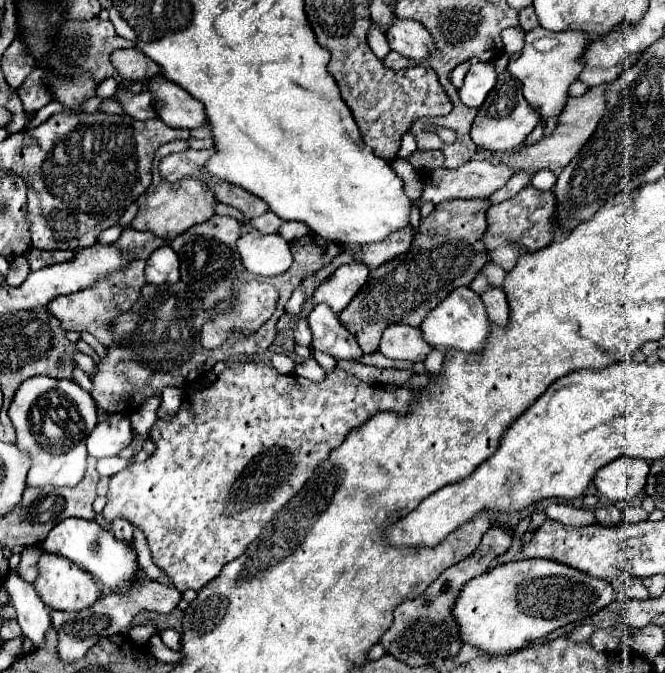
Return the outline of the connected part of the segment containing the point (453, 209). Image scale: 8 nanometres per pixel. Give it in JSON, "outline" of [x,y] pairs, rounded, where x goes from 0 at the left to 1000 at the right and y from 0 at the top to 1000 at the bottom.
{"outline":[[[734,294],[719,297],[674,297],[653,309],[653,315],[632,330],[632,348],[620,357],[614,377],[556,401],[553,419],[520,461],[511,464],[511,478],[538,505],[547,526],[568,517],[571,499],[586,481],[629,484],[638,470],[659,455],[683,428],[707,425],[719,404],[734,389],[728,348],[734,339],[731,315]]]}

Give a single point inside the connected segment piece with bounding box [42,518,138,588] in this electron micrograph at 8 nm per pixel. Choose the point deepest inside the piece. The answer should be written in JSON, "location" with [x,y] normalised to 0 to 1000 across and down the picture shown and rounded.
{"location":[131,808]}

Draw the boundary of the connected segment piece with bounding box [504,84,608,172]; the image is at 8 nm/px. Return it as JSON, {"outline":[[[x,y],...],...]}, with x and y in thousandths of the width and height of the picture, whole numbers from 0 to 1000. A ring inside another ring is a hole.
{"outline":[[[905,125],[905,128],[893,128],[887,131],[878,143],[872,146],[854,146],[854,155],[842,172],[842,181],[839,187],[830,193],[830,199],[824,205],[815,205],[809,214],[800,214],[788,223],[779,223],[767,232],[758,235],[758,241],[773,253],[773,256],[782,256],[782,253],[791,253],[791,256],[809,256],[815,250],[848,250],[869,226],[872,220],[881,214],[881,208],[893,199],[899,181],[905,178],[908,172],[908,163],[911,163],[911,131],[914,125]]]}

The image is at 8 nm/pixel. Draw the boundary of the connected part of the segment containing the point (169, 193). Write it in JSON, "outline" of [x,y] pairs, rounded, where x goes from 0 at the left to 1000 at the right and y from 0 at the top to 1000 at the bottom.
{"outline":[[[262,208],[256,214],[247,214],[244,220],[238,220],[233,226],[229,250],[229,272],[226,281],[220,282],[211,294],[208,294],[208,318],[198,327],[198,339],[220,339],[223,345],[244,351],[244,354],[262,354],[268,348],[274,348],[280,339],[292,336],[292,333],[304,333],[307,327],[316,327],[316,321],[322,321],[322,306],[328,303],[325,294],[319,291],[316,279],[295,267],[295,264],[274,264],[271,270],[244,270],[244,263],[239,257],[238,245],[241,238],[253,229],[274,226],[283,220],[283,211],[277,208]]]}

